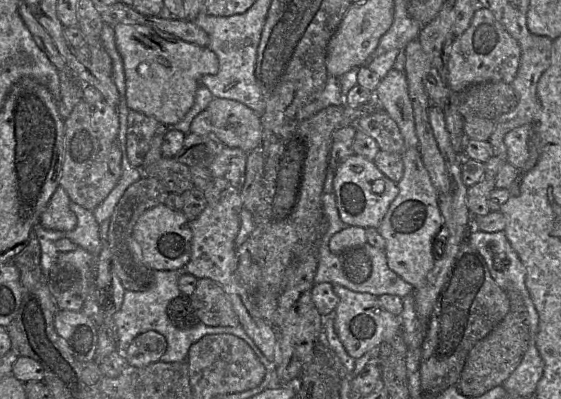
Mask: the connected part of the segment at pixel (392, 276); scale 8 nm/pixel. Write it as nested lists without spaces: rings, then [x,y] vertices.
[[[324,191],[322,202],[324,214],[328,220],[328,228],[320,240],[320,246],[318,248],[318,264],[314,276],[314,283],[328,282],[332,285],[338,284],[349,290],[370,293],[376,297],[383,294],[391,294],[403,298],[408,294],[414,294],[415,288],[389,268],[384,250],[375,248],[366,242],[360,247],[346,250],[341,254],[332,253],[329,249],[331,237],[336,232],[349,225],[340,218],[333,191],[332,193]]]

